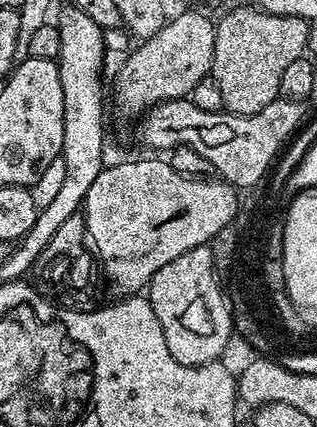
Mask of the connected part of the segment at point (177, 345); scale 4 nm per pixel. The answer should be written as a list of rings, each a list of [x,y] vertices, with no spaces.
[[[210,245],[192,247],[192,251],[184,251],[180,259],[164,263],[148,282],[148,300],[152,303],[152,311],[156,311],[156,319],[160,319],[164,343],[168,343],[168,351],[172,351],[176,363],[207,365],[219,360],[229,347],[235,323],[227,294],[215,270]]]

